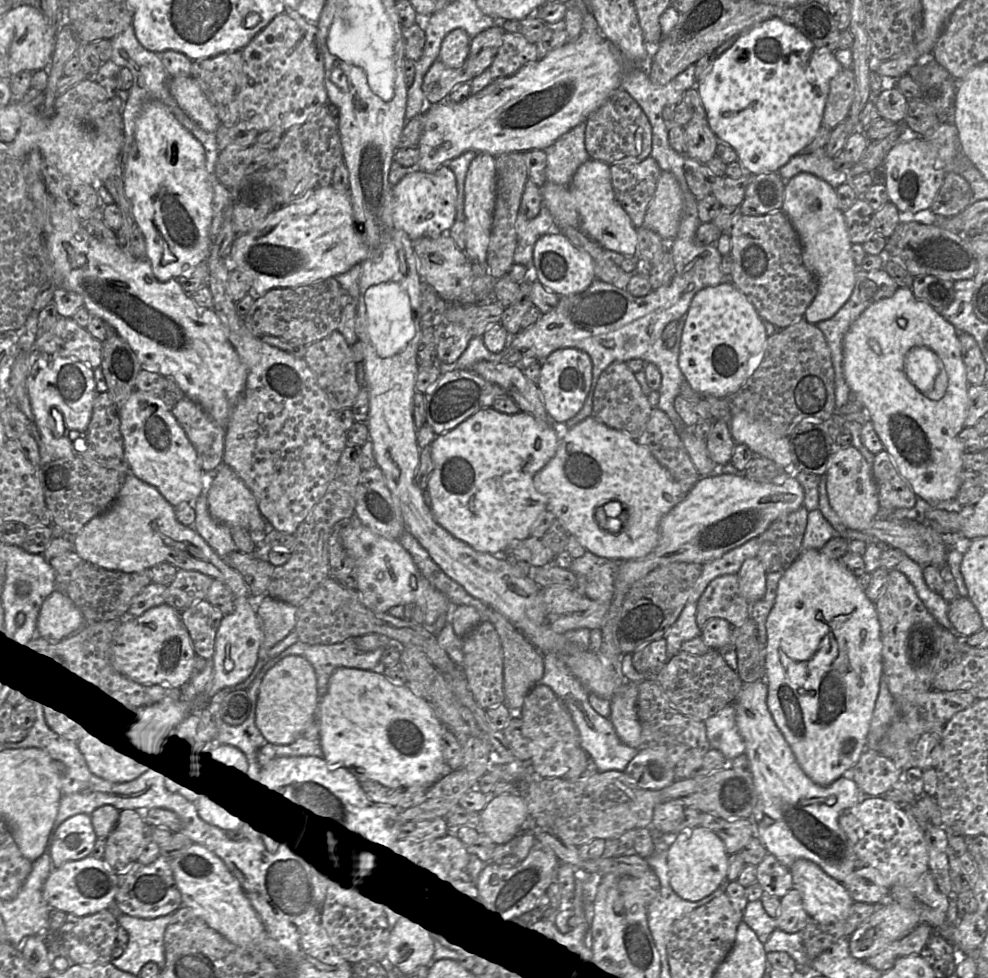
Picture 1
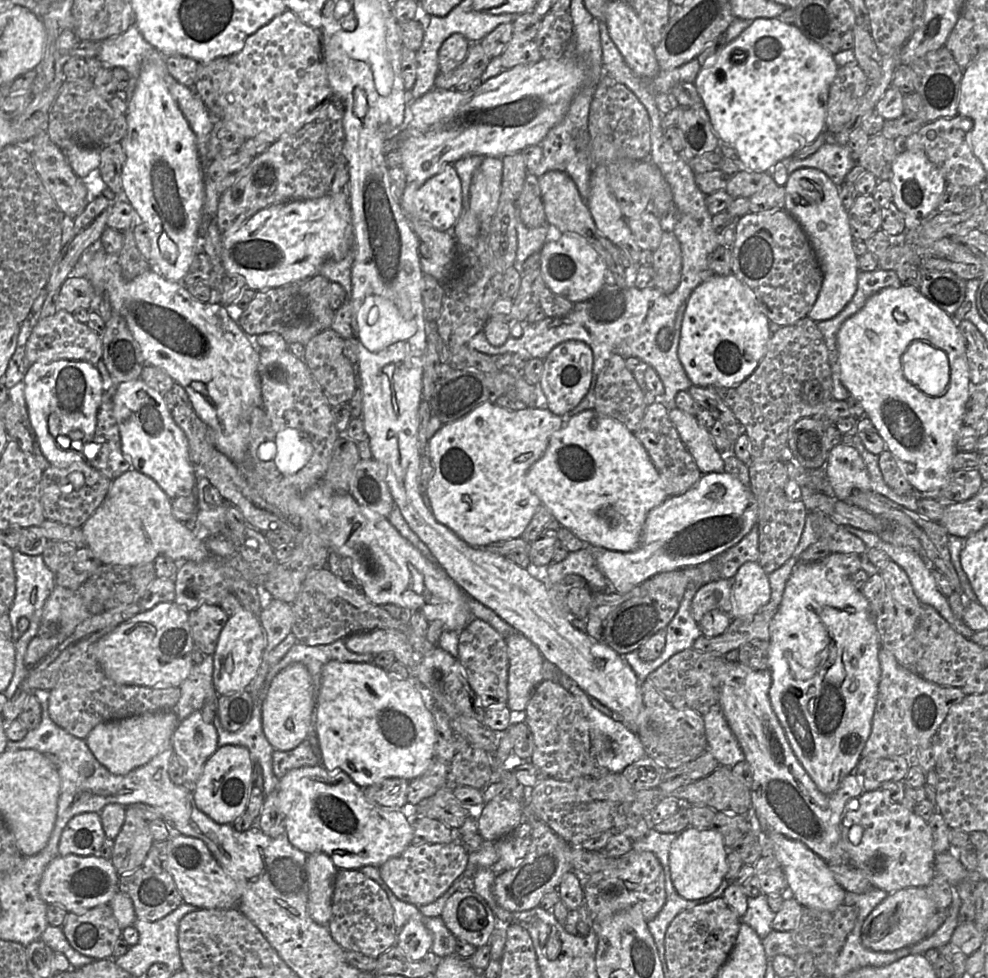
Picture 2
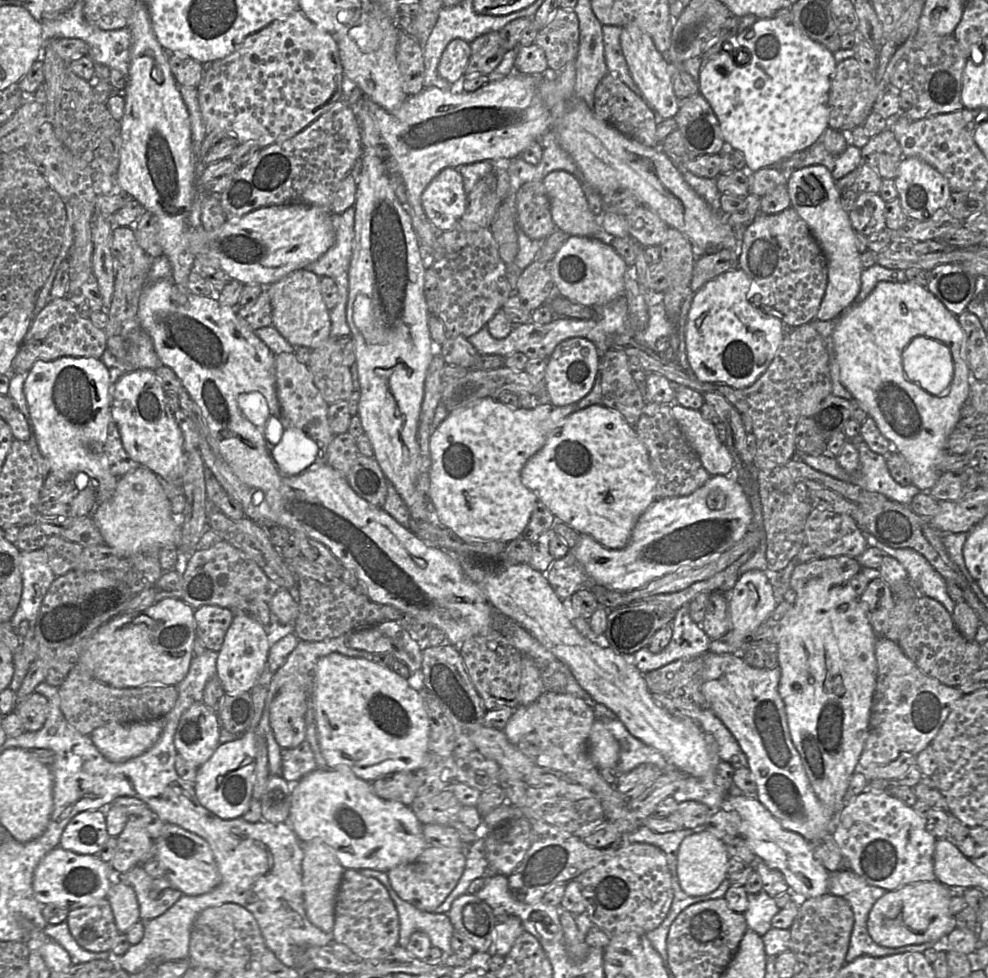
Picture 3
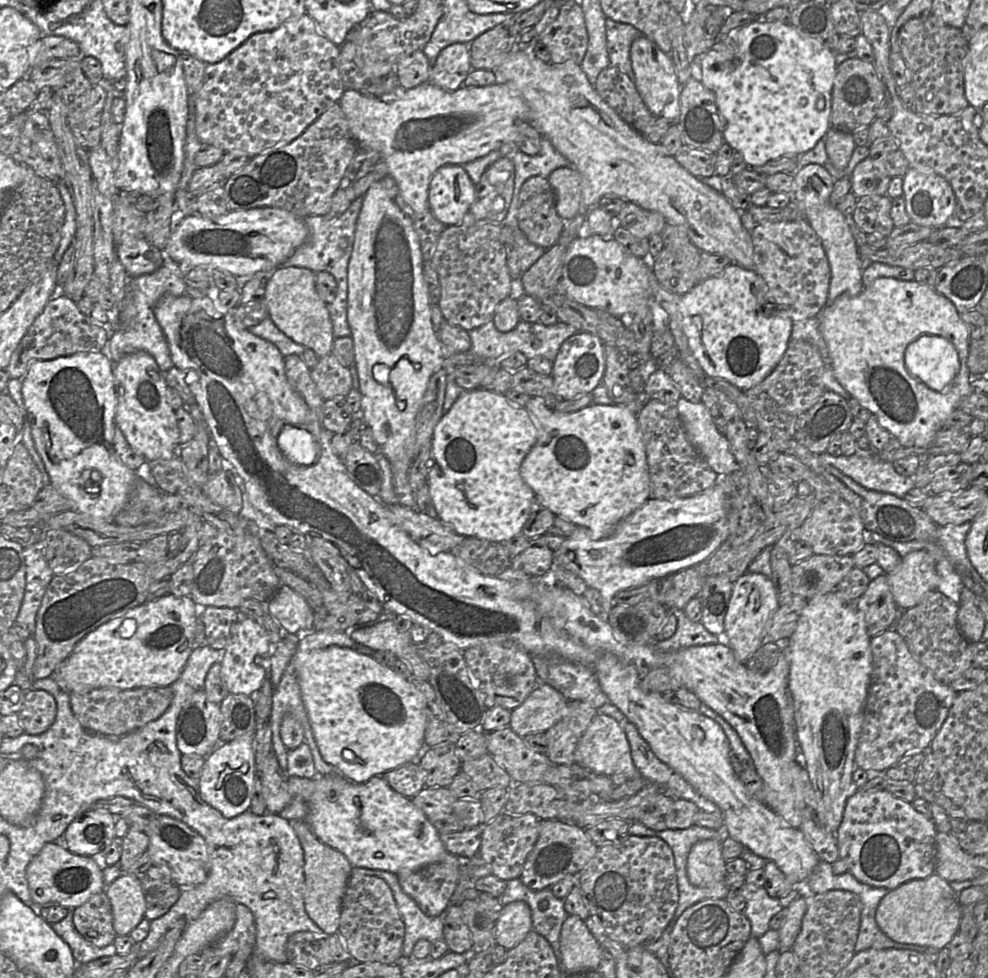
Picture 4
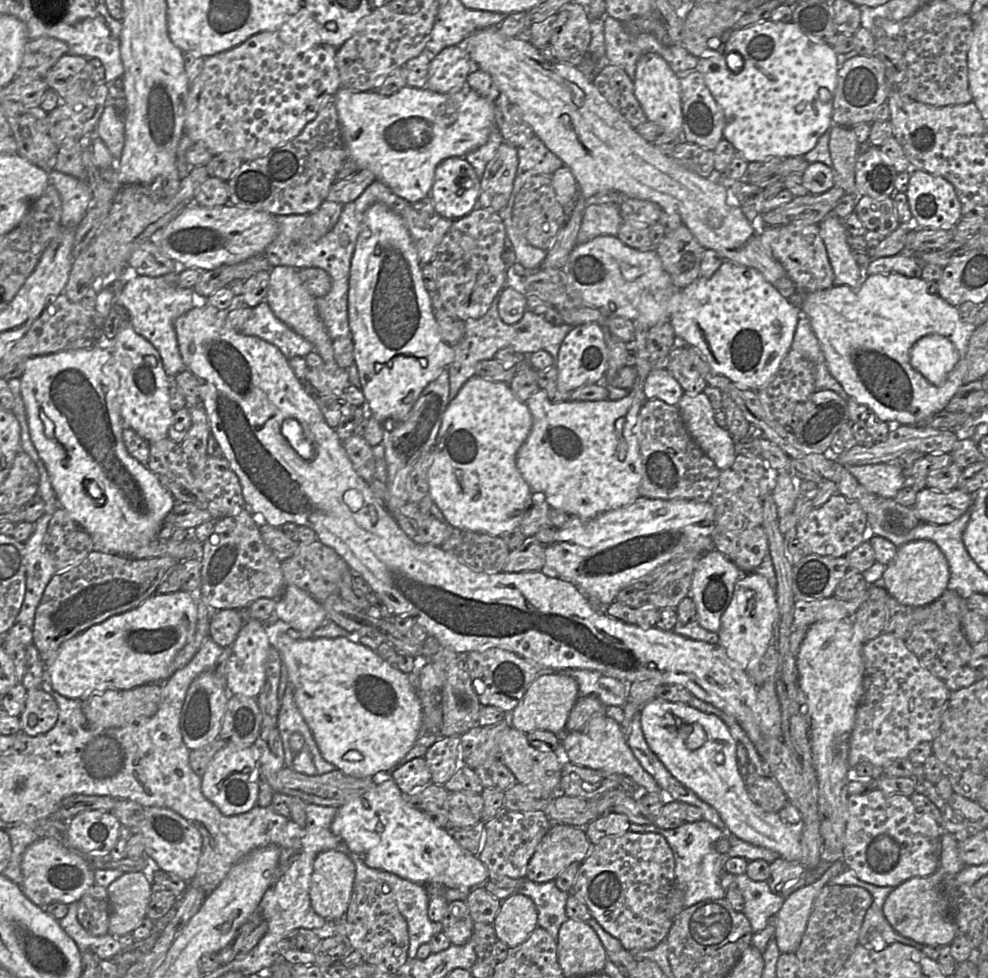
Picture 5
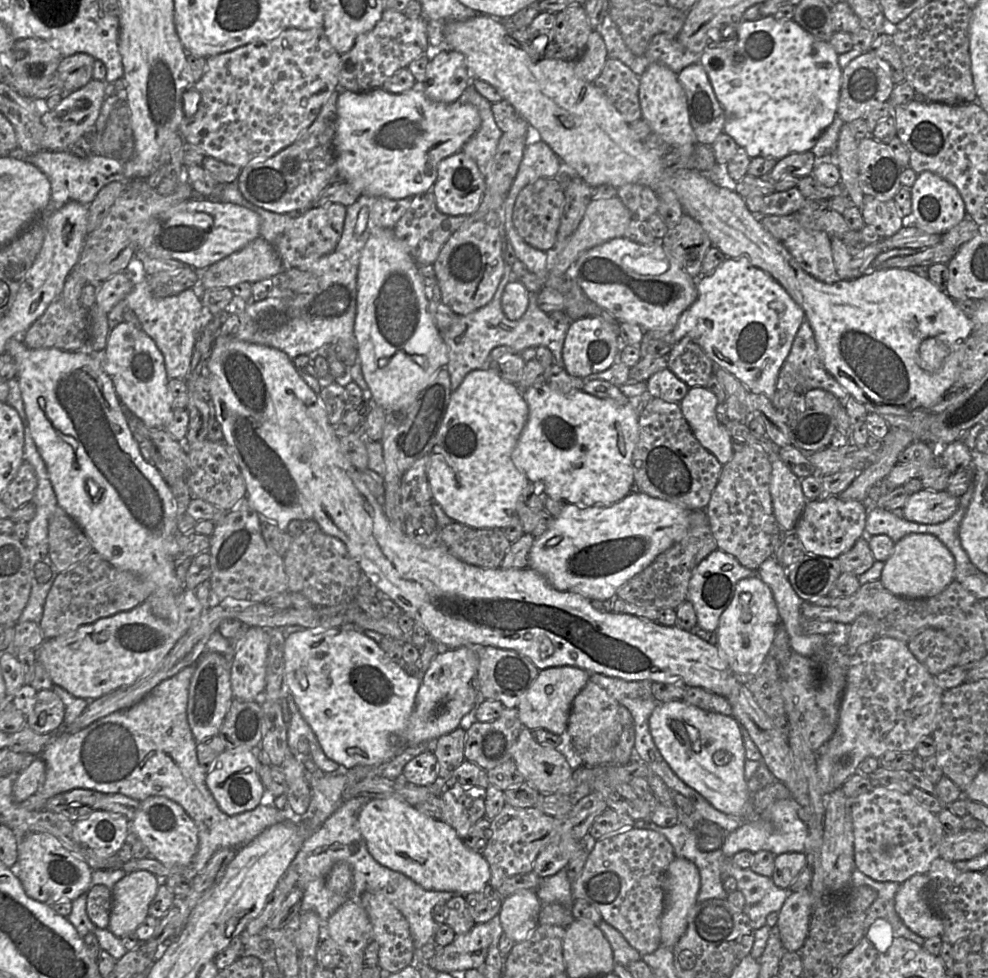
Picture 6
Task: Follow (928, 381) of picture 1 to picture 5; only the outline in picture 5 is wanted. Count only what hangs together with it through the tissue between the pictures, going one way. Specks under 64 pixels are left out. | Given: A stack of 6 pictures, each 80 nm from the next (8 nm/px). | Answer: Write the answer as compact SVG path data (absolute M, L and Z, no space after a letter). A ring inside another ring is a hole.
M938 334L920 338L910 352L911 365L937 386L946 381L958 360L959 353L955 345Z

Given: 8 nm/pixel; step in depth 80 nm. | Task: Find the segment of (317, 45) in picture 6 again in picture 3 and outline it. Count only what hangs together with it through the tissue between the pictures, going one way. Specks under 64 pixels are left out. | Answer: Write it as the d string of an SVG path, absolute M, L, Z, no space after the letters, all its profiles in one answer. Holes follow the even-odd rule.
M297 10L247 37L242 45L229 56L206 65L203 78L197 87L197 91L199 106L207 134L210 132L225 132L233 136L239 145L243 143L255 143L263 149L277 141L293 137L329 110L336 101L342 99L343 80L344 72L336 40L330 33L317 27L300 10Z

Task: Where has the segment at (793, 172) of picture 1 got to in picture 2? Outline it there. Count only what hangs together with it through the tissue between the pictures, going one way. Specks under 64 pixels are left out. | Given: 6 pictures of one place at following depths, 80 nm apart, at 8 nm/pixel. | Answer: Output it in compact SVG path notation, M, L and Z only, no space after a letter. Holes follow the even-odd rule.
M828 140L809 157L786 161L785 172L791 174L798 169L815 168L826 174L836 186L840 187L845 183L846 175L856 164L848 145L838 145Z

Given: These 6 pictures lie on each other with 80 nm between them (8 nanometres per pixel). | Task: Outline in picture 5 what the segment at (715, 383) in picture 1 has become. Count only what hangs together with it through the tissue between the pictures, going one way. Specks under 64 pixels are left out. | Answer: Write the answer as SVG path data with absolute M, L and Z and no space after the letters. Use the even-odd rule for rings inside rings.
M725 261L709 278L699 277L694 283L680 289L668 305L668 319L675 336L694 348L711 369L740 385L742 389L758 391L774 378L781 361L791 349L801 309L785 298L756 269Z

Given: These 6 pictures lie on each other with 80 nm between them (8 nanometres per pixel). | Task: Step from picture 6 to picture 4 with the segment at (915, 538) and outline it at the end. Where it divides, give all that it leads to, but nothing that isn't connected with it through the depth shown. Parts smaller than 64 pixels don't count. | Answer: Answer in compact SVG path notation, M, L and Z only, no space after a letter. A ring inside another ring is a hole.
M924 550L912 551L902 557L900 564L887 574L887 580L901 610L915 607L939 584L935 561Z

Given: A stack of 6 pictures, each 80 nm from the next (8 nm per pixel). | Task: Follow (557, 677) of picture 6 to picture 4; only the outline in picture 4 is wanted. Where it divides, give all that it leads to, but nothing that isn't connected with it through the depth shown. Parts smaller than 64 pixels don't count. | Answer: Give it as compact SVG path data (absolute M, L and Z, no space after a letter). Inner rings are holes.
M539 682L523 703L511 711L509 727L520 737L545 732L561 720L568 700L552 686Z

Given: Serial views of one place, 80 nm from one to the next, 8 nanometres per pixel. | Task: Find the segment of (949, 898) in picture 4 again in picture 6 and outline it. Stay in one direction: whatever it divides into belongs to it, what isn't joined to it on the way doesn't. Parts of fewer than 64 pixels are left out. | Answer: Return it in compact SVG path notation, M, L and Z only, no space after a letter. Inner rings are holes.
M926 874L911 876L895 895L895 911L902 922L914 933L928 939L941 937L944 931L942 920L933 912L926 899L929 880Z

